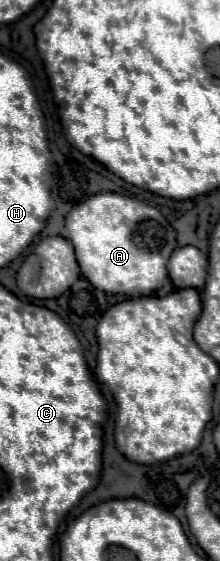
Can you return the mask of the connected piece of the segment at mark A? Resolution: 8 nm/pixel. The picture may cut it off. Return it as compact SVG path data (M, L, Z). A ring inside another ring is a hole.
M100 192L68 212L66 230L82 274L98 290L152 296L168 280L166 262L176 248L176 236L158 208L133 197Z

